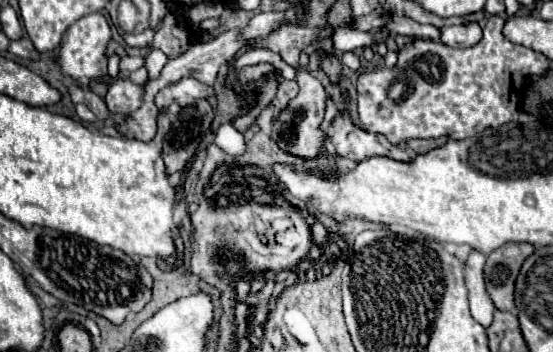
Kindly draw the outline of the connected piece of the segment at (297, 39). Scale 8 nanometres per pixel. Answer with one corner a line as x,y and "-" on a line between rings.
326,23
324,27
302,27
302,25
286,25
280,27
278,31
274,31
270,37
266,39
256,39
258,47
270,49
274,53
278,53
288,65
292,67
300,67
298,65
298,55
302,49
310,47
310,45
318,45
324,39
328,39
332,35
332,25

